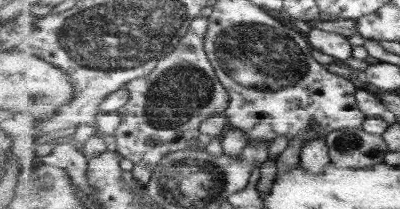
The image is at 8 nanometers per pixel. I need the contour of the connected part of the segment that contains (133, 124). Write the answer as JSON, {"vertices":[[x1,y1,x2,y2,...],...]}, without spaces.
{"vertices":[[197,18,191,26,188,35,181,41,178,49,163,59,151,74,131,81,125,88,131,91,131,100,119,110,121,123,115,134,117,150,124,158,133,161,134,176,144,185,151,182,154,170,161,166,161,162,178,150,187,150,199,140,202,125,212,116,225,114,230,108,232,96,219,78,218,71,210,59,207,50,207,35,210,33,210,18]]}

